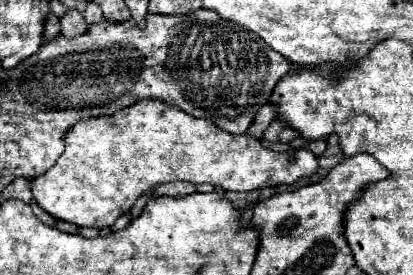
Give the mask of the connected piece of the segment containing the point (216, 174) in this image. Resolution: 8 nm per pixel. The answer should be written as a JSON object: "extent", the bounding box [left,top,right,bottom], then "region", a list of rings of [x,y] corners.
{"extent":[30,99,318,227],"region":[[[142,99],[128,109],[120,109],[112,117],[96,117],[82,121],[70,129],[66,141],[66,151],[56,161],[52,169],[30,181],[34,201],[52,217],[74,223],[78,227],[112,227],[114,221],[128,213],[138,197],[152,191],[160,183],[188,181],[188,183],[210,183],[222,187],[224,191],[254,191],[264,187],[292,185],[298,179],[312,177],[318,171],[316,157],[306,149],[290,149],[286,153],[276,153],[260,145],[258,139],[250,135],[232,135],[218,129],[208,119],[196,119],[182,109],[170,107],[160,99]]]}

